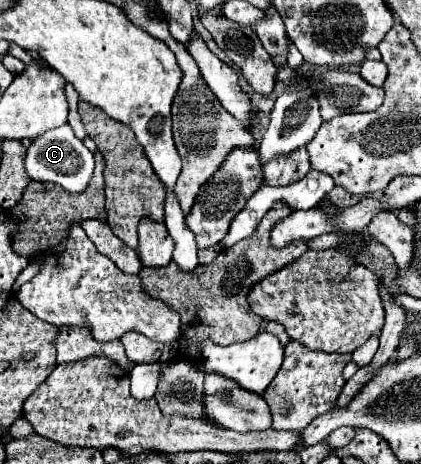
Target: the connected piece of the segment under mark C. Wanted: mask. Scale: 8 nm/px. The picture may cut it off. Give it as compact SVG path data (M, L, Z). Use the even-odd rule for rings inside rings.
M63 124L55 130L47 130L47 134L39 134L31 142L25 154L25 170L27 176L35 182L55 182L63 186L67 192L83 192L93 174L93 154L83 146L79 138L75 138L69 124Z

